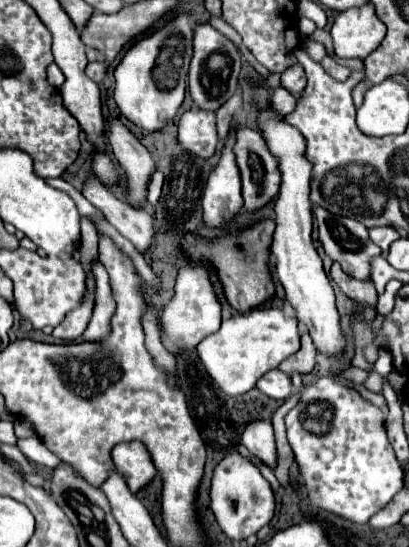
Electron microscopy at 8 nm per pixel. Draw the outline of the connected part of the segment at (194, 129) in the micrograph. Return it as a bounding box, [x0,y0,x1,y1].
[179,106,217,156]

